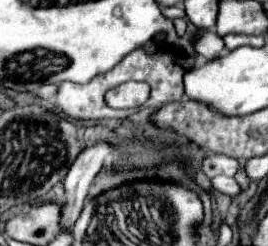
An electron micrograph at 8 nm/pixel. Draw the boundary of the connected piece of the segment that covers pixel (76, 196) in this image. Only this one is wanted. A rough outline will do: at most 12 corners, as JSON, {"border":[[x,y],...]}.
{"border":[[113,145],[83,149],[65,177],[63,223],[73,227]]}

